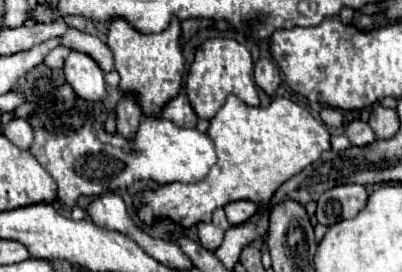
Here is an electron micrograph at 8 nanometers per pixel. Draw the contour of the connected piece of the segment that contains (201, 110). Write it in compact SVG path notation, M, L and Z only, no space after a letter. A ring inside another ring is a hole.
M223 37L207 39L197 49L195 59L189 67L185 91L187 91L187 97L191 99L195 113L199 115L199 119L213 119L229 93L237 95L245 105L257 107L259 93L257 93L257 85L253 81L253 59L251 59L251 53L247 51L244 42Z

